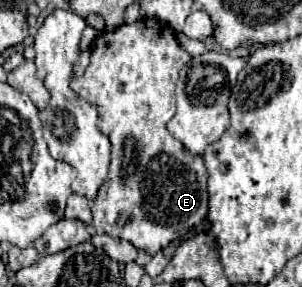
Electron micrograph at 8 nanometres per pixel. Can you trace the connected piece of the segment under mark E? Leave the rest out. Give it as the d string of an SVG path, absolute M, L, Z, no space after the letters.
M139 19L137 23L131 23L131 25L121 25L117 27L115 31L107 31L103 35L99 35L93 43L93 53L91 53L91 65L87 67L87 71L81 75L81 77L75 77L71 87L75 93L79 93L81 97L85 97L89 103L97 105L99 109L99 129L111 139L111 167L109 167L109 173L107 173L107 181L105 185L99 189L97 197L93 199L93 229L97 233L107 233L111 237L119 237L119 239L125 239L129 243L133 243L137 249L143 249L147 251L149 255L161 251L163 247L167 247L173 239L181 237L183 233L191 231L191 229L197 227L201 221L205 221L207 217L207 169L205 169L205 163L203 163L203 157L197 157L197 155L191 155L181 141L177 141L169 131L167 131L167 121L175 115L175 83L177 83L177 77L179 77L179 71L181 67L185 67L187 63L191 61L191 55L179 45L179 41L175 39L175 33L173 29L159 21L159 19Z

